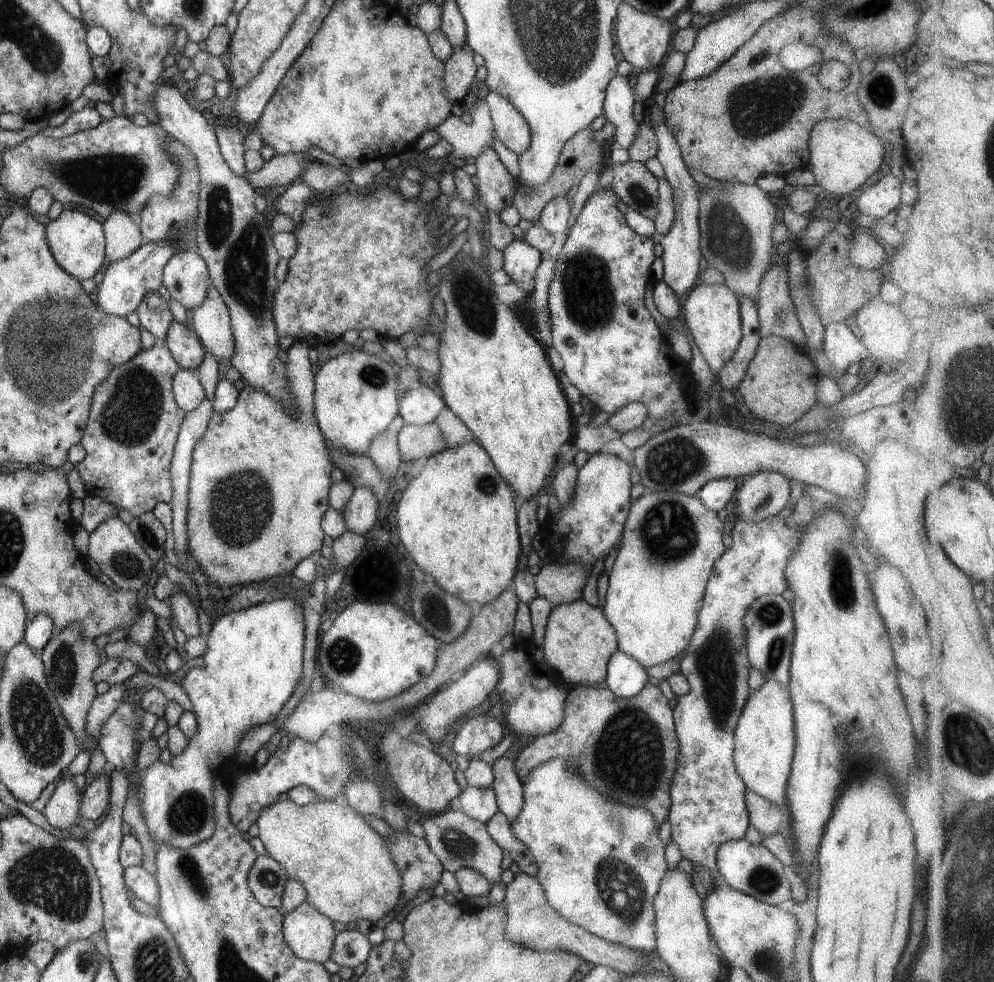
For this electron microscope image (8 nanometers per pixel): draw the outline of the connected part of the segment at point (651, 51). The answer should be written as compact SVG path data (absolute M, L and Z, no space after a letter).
M620 3L617 10L616 40L621 48L625 60L632 64L635 73L642 70L656 70L663 66L666 50L670 48L672 38L672 24L670 20L664 20L654 15L640 12L628 3Z

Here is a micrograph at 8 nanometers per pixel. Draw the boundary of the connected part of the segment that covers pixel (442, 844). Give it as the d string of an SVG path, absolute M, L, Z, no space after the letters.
M454 804L444 812L435 815L426 815L421 822L424 829L424 836L432 852L440 859L444 870L455 873L460 867L475 868L481 872L493 885L494 883L504 883L501 881L503 848L500 848L494 839L489 835L486 824L479 820L470 818L460 806Z

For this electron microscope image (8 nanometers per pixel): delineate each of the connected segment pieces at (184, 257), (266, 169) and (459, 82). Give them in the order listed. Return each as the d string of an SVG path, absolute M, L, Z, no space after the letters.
M196 249L174 253L164 265L163 285L170 292L172 299L180 302L186 310L194 310L203 303L207 295L207 288L211 285L211 276L206 261Z
M282 153L275 154L271 160L264 163L264 166L256 172L248 172L244 178L254 187L258 188L274 188L274 186L282 186L298 180L300 173L314 159L302 157L300 153Z
M466 42L454 47L451 56L445 60L445 93L453 105L462 102L475 79L474 53Z

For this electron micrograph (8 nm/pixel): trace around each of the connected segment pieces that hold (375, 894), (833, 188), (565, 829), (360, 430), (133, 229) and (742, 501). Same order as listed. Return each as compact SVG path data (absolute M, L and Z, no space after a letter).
M291 800L274 802L269 807L260 811L257 825L259 826L259 838L263 842L268 855L274 860L277 860L286 870L290 879L302 882L307 890L306 901L308 901L315 909L318 909L323 915L326 915L333 923L350 924L359 923L361 920L368 919L373 925L380 918L384 917L392 909L396 908L400 896L400 887L402 886L402 875L397 866L394 864L392 857L389 855L388 849L383 843L383 838L374 831L364 821L359 814L345 801L323 800L309 803L305 806L298 806Z
M846 117L818 121L809 138L810 160L807 168L813 172L815 182L832 195L844 196L864 185L880 168L884 158L884 142L868 130L865 123Z
M554 757L545 763L539 764L529 772L527 779L523 782L524 804L515 819L510 822L510 828L514 836L525 844L535 858L537 864L536 878L544 889L546 898L552 908L555 908L568 922L581 926L584 930L605 938L613 943L620 943L627 947L644 951L645 953L655 952L656 927L655 910L653 907L655 896L658 894L660 883L664 874L667 873L668 864L664 857L665 844L658 835L659 826L656 824L654 815L642 807L629 807L628 804L616 804L614 800L606 800L602 794L591 787L591 784L578 771L567 767L567 760L562 757Z
M365 351L343 352L325 362L315 374L314 414L325 440L336 448L366 455L370 441L399 414L398 370Z
M114 209L102 226L105 234L104 268L111 262L127 257L144 243L136 216L126 210Z
M758 471L742 481L735 494L740 519L758 522L778 513L789 503L790 480L776 471Z

